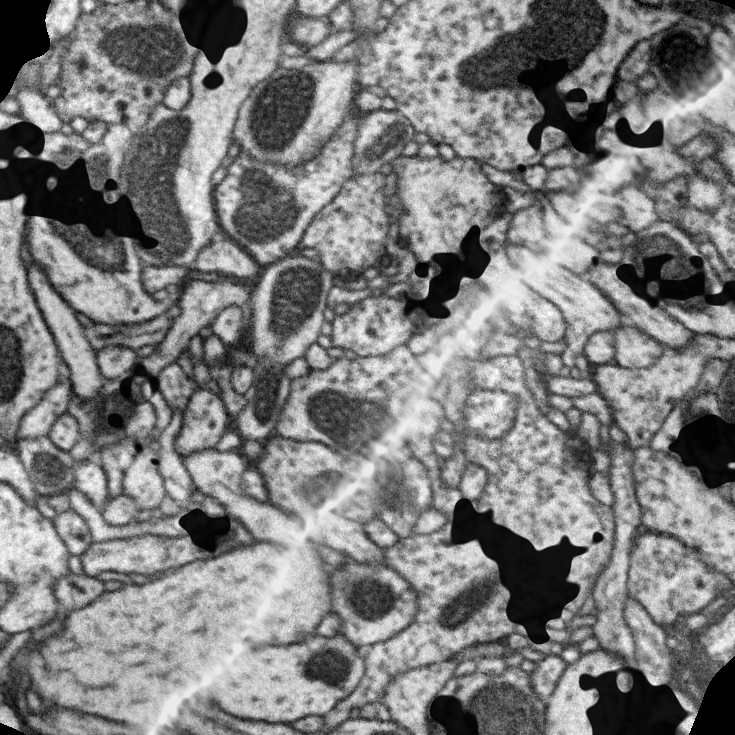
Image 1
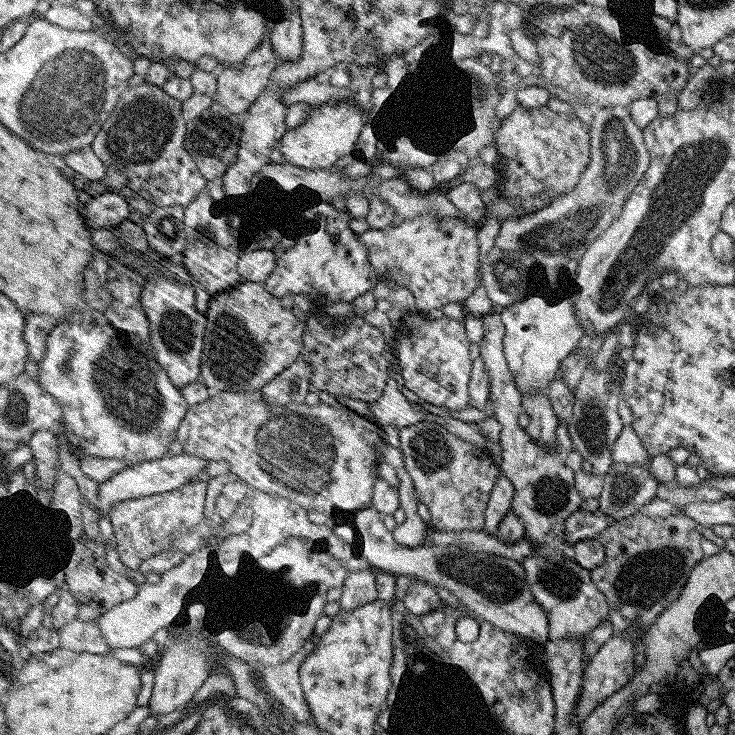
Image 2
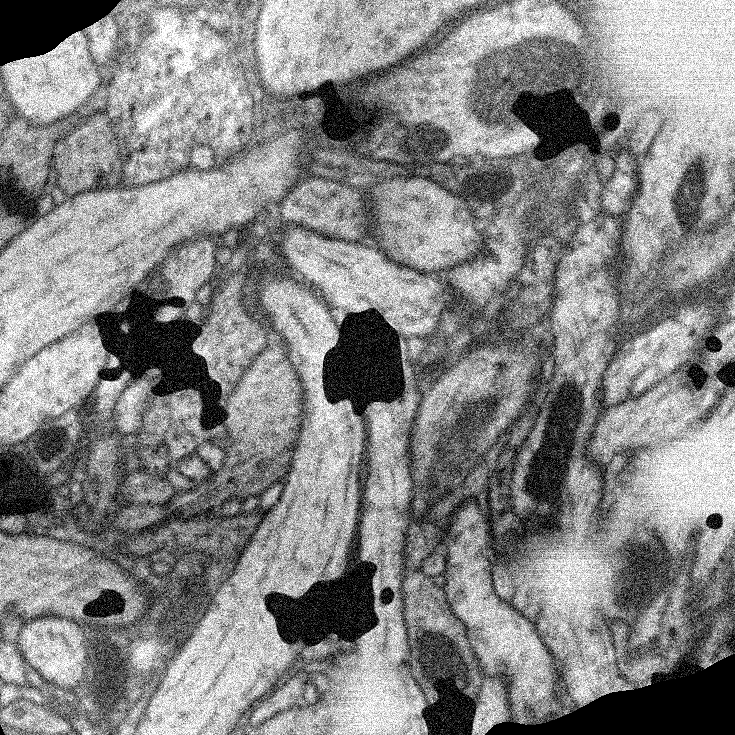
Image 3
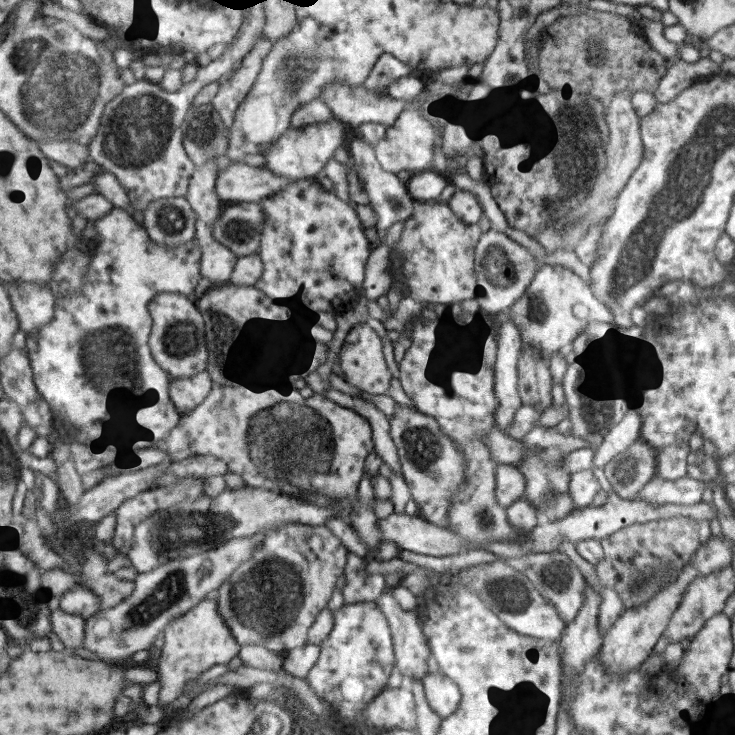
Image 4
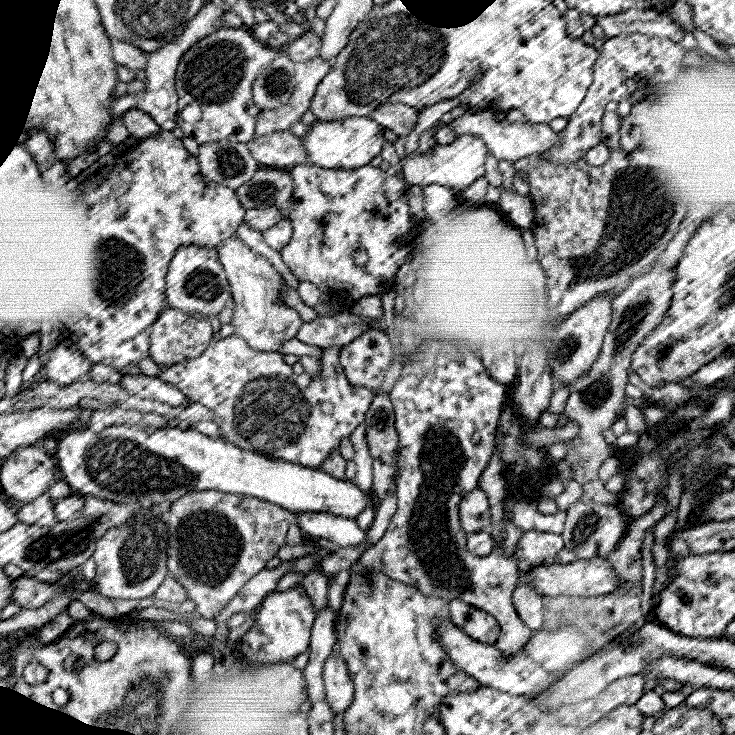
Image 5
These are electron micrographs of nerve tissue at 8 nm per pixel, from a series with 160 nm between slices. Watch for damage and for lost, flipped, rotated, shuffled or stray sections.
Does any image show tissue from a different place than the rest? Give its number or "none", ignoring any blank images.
3

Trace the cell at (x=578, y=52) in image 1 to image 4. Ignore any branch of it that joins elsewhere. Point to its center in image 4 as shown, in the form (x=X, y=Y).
(x=704, y=375)

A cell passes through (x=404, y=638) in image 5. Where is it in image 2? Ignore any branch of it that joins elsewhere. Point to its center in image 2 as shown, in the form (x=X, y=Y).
(x=509, y=673)

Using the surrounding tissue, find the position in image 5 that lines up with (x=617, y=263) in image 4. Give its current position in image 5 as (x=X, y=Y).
(x=637, y=342)

